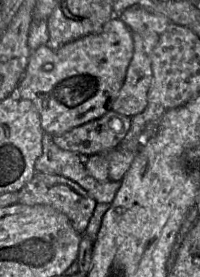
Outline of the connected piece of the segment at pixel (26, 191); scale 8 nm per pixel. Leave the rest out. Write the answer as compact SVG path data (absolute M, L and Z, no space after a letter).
M39 172L18 191L18 197L18 203L49 205L62 212L80 234L85 233L98 203L73 180Z

